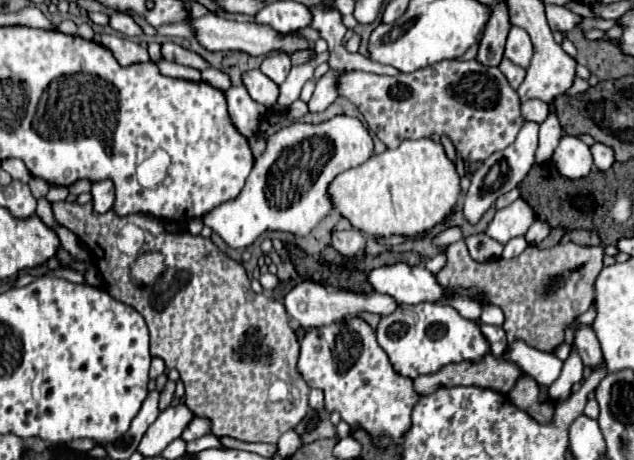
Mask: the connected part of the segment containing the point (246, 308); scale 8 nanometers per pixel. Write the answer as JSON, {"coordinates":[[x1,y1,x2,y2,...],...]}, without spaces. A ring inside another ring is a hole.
{"coordinates":[[67,201,55,203,55,205,53,205,53,213,55,213,57,223,63,225,63,227,67,227,69,231,73,231,73,233,79,237,79,241,89,249,89,255,91,255,93,265,95,265,97,271,103,275,103,277,101,277,103,289,105,289,111,297,115,297,117,301,121,301,121,303,125,303,125,305,137,309,137,311,143,315,147,327,149,327,149,335,151,335,151,355,153,355,153,357,161,357,169,369,177,369,177,371,179,371,179,377,181,377,181,381,183,381,183,385,185,385,185,395,187,395,185,405,187,405,195,415,199,415,199,417,209,417,209,419,211,419,211,431,213,431,215,437,231,435,231,437,235,437,235,439,239,439,239,441,249,441,249,443,277,443,279,435,283,435,285,431,293,429,293,427,305,417,307,407,309,407,309,405,307,405,309,387,307,387,307,383,303,381,303,377,301,377,301,375,297,373,297,369,295,369,297,359,299,359,299,341,297,341,297,335,295,335,295,331,291,329,289,317,287,317,287,313,285,313,285,307,283,307,279,301,267,297,265,303,261,303,259,297,251,291,249,277,247,277,247,273,245,273,245,269,243,269,241,263,229,259,227,255,223,255,223,253,219,251,219,247,217,247,211,239,205,239,205,237,201,237,201,235,191,235,191,233,167,233,165,227,163,227,163,223,161,223,159,219,149,217,149,215,127,215,127,217,117,217,113,211,107,211,107,213,103,213,103,215,95,215,91,203,87,203,87,205,77,205,77,203,67,203],[127,223,135,223,135,225,139,225,139,227,145,231,145,245,143,245,141,251,159,249,159,251,165,255,167,271,163,273,161,283,157,283,155,287,149,287,147,291,143,291,141,287,139,287,139,291,137,291,137,285,135,285,133,279,129,277,129,265,133,263,131,259,135,259,135,257,129,257,129,255,121,253,121,251,117,249,117,245,115,245,117,233,119,233,119,231,123,229,123,225,127,225],[277,379,281,379,281,381,287,383,289,395,287,395,287,399,283,399,283,401,269,401,267,391,269,391,269,387,271,387]]}

